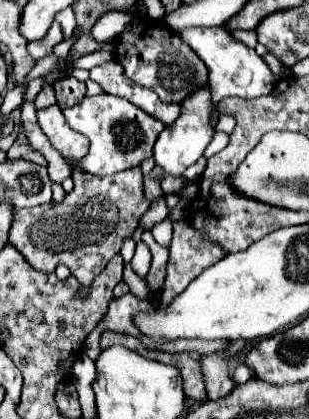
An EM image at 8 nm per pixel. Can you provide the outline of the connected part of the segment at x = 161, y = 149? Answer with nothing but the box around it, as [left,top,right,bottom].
[153,88,213,178]

